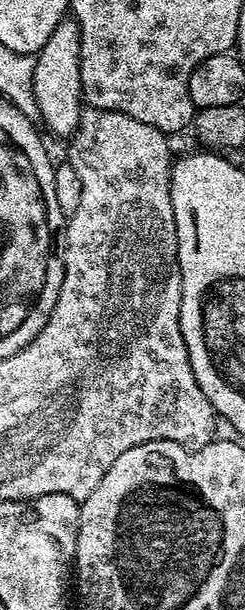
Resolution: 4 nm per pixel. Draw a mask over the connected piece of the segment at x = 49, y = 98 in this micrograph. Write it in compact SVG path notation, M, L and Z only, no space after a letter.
M67 17L55 25L55 33L47 40L47 45L38 51L35 65L35 101L41 114L40 122L53 135L72 136L77 130L83 110L81 93L81 34L77 20Z

